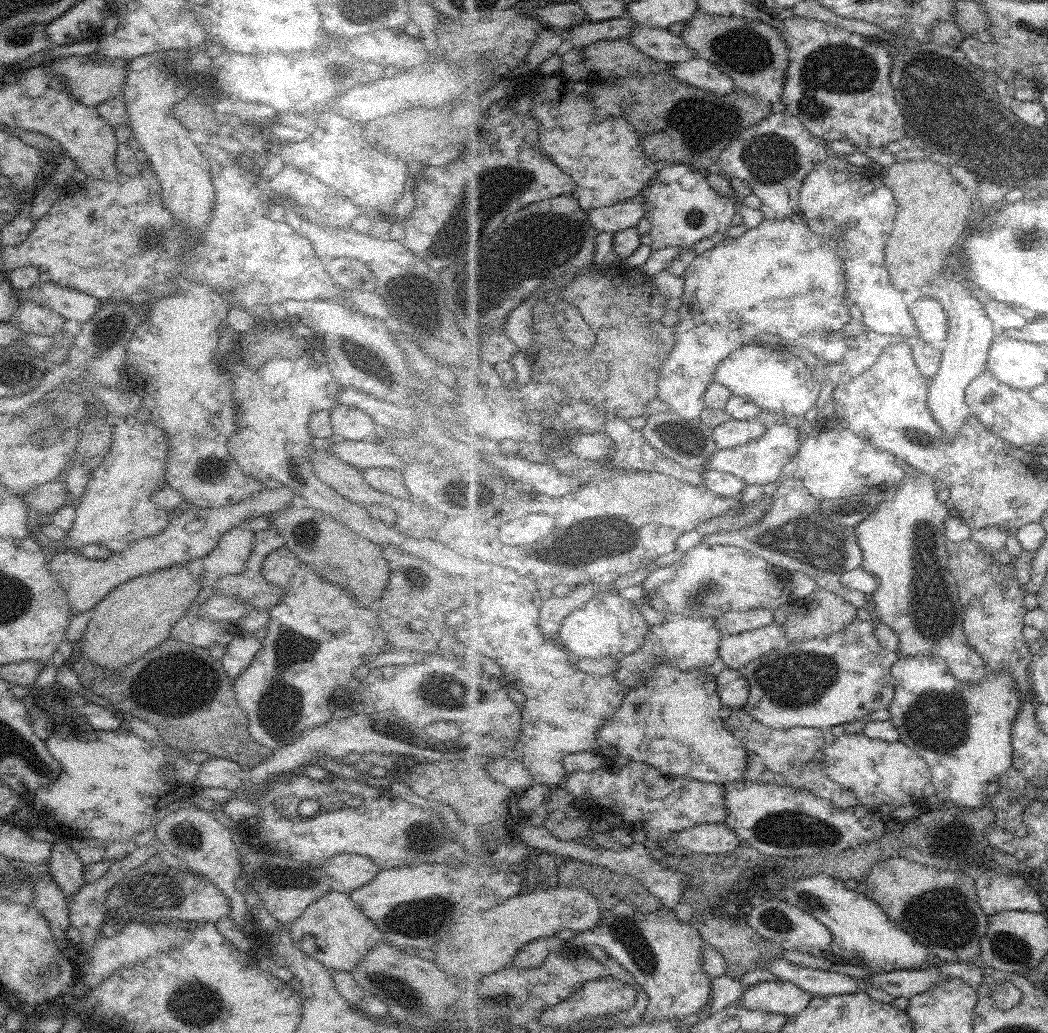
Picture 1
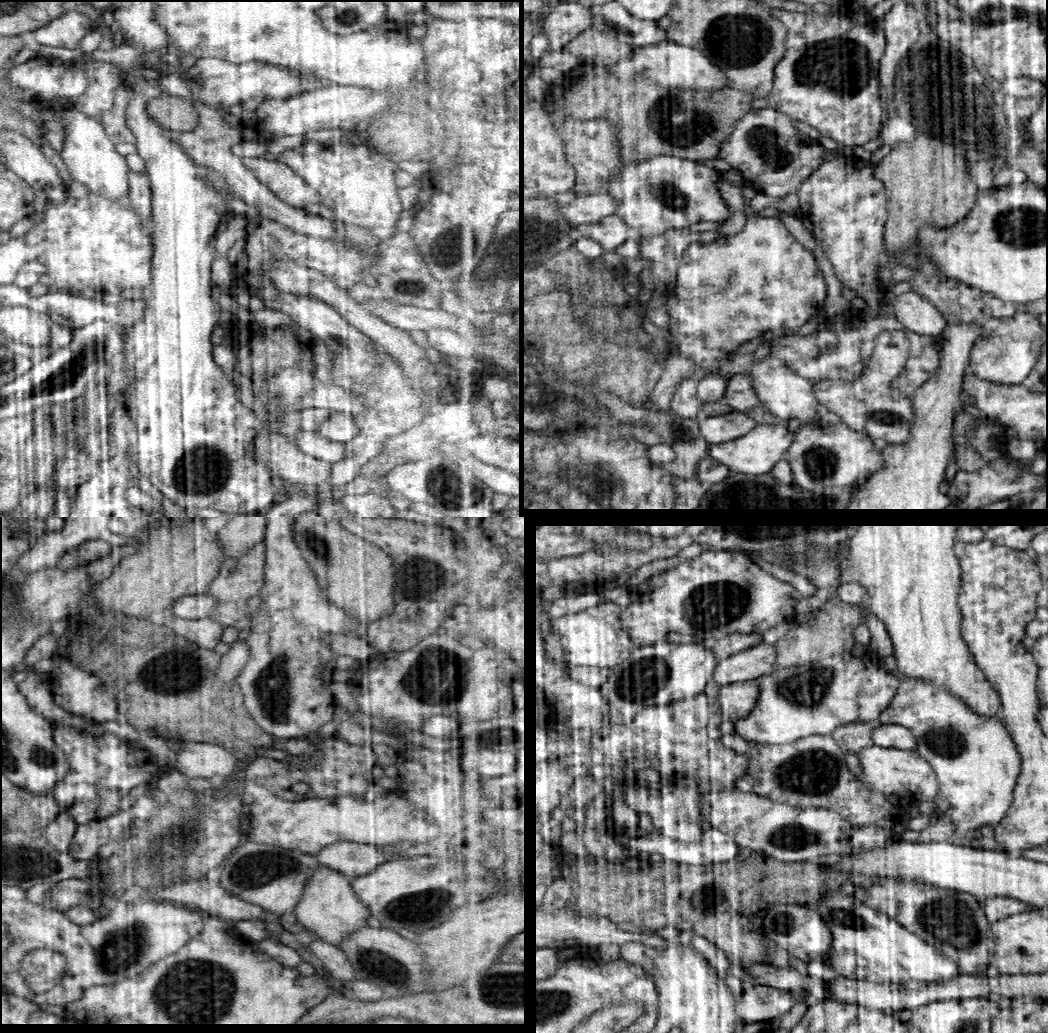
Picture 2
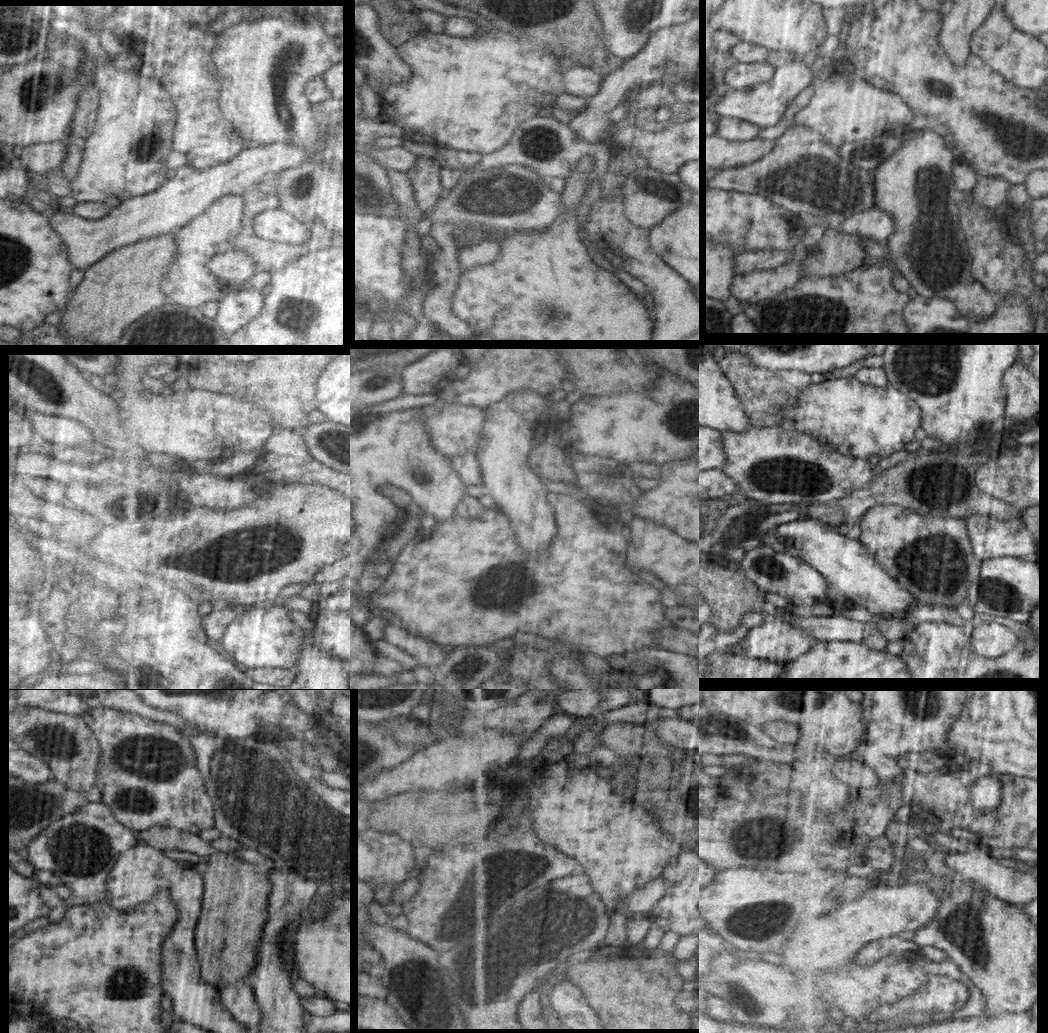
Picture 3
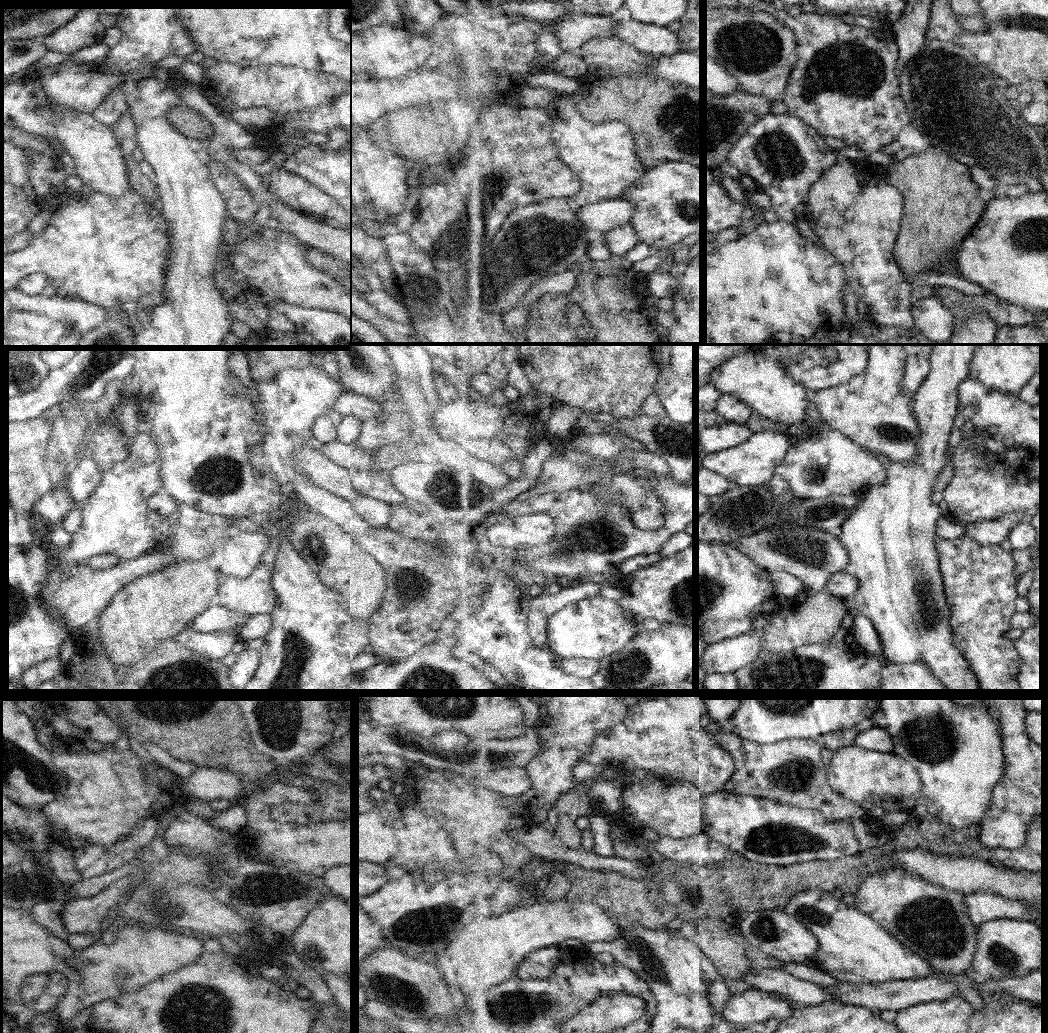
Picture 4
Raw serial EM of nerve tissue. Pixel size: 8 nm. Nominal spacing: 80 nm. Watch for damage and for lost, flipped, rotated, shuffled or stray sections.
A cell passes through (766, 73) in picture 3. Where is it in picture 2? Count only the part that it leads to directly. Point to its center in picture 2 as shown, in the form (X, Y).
(718, 430)

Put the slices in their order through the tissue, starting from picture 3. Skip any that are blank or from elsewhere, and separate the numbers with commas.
3, 1, 4, 2

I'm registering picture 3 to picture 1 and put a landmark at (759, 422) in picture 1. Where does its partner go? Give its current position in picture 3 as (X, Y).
(766, 66)

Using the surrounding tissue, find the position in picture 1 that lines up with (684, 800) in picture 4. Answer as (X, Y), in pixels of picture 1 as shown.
(674, 792)

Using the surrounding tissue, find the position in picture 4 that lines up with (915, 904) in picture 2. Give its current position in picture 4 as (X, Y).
(896, 906)

